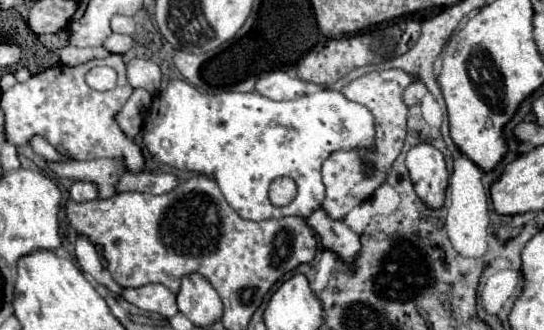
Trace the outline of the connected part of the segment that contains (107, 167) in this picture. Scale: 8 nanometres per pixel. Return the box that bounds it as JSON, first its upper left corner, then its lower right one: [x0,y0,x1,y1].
[50,159,126,199]

